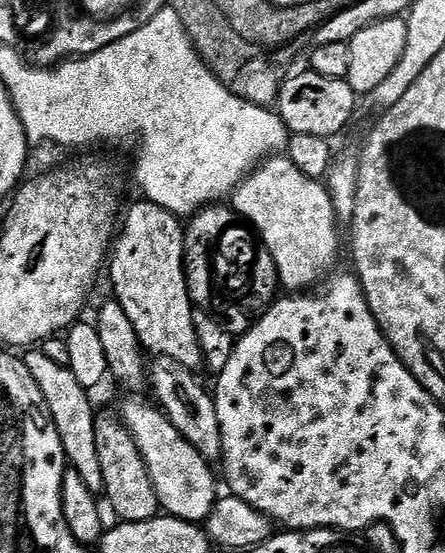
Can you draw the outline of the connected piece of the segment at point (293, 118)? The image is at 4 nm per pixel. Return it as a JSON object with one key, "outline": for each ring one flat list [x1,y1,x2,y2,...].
{"outline":[[310,71,299,73,282,82,279,87,277,112,291,133,301,135,321,135,328,139,346,127,355,113,357,95,346,79,329,79]]}

